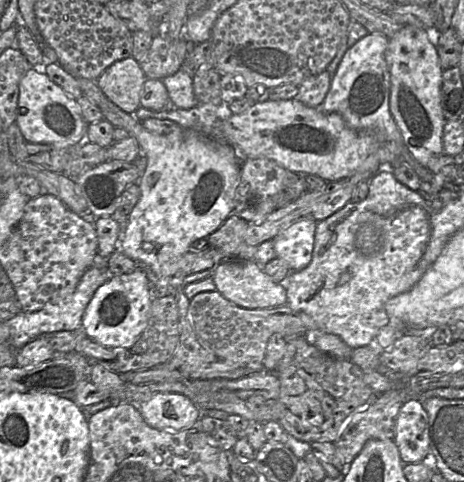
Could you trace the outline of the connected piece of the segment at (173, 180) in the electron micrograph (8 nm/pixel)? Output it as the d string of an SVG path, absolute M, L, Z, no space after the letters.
M75 78L82 95L92 101L101 110L104 119L115 128L122 128L135 137L141 155L146 157L146 168L139 181L140 198L128 215L121 252L135 261L148 265L158 277L172 277L180 269L180 259L188 251L191 243L200 238L207 238L233 213L234 194L242 164L238 160L238 151L227 141L215 141L194 130L187 131L179 141L170 141L165 135L149 132L135 115L124 112L111 102L98 87L96 80Z

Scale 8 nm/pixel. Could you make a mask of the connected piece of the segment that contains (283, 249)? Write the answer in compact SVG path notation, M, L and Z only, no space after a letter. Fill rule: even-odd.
M313 219L298 220L272 240L276 257L284 260L291 272L300 271L310 263L316 225Z

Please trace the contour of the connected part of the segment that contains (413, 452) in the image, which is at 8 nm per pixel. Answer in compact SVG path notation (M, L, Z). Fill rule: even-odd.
M408 398L396 419L394 441L404 464L422 462L430 452L429 418L422 402Z

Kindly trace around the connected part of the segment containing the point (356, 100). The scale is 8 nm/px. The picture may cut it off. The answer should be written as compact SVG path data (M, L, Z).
M368 33L348 48L318 109L324 113L338 113L355 131L374 133L385 142L398 142L401 134L389 107L390 74L385 60L388 42L389 38L382 33Z

